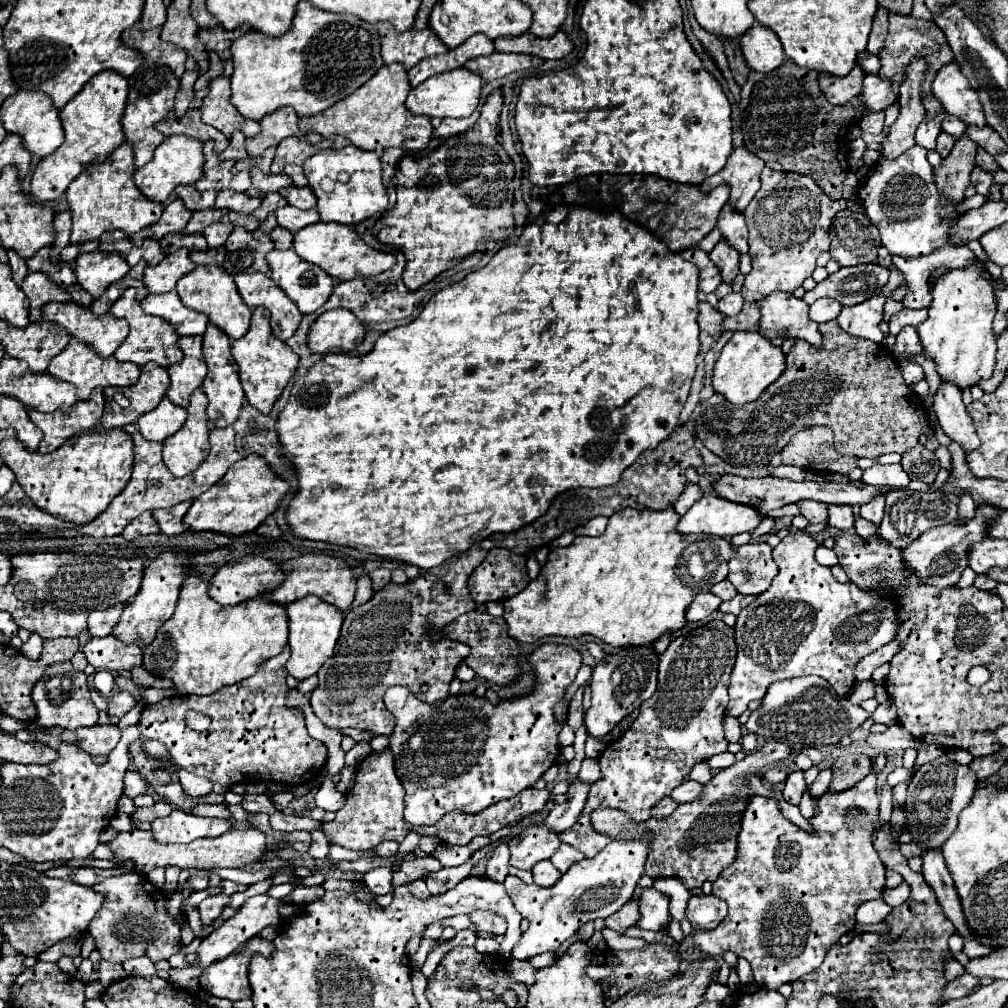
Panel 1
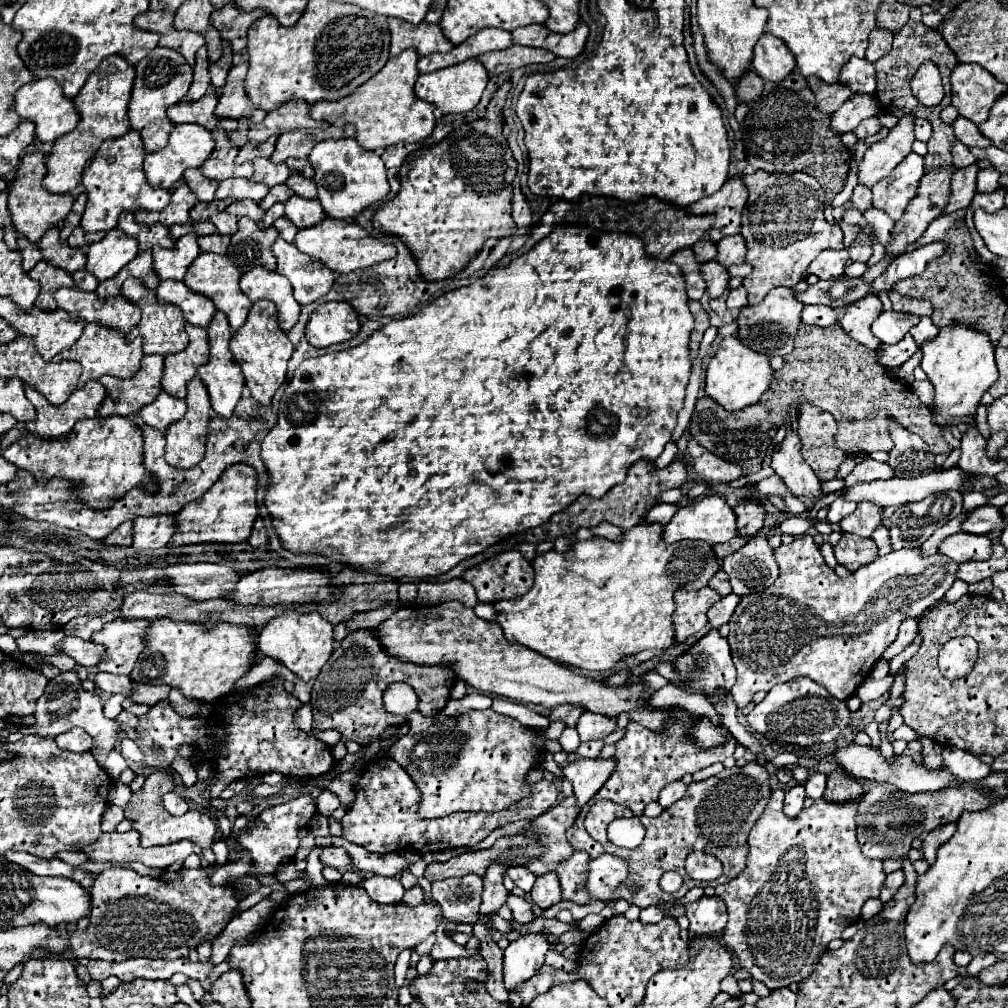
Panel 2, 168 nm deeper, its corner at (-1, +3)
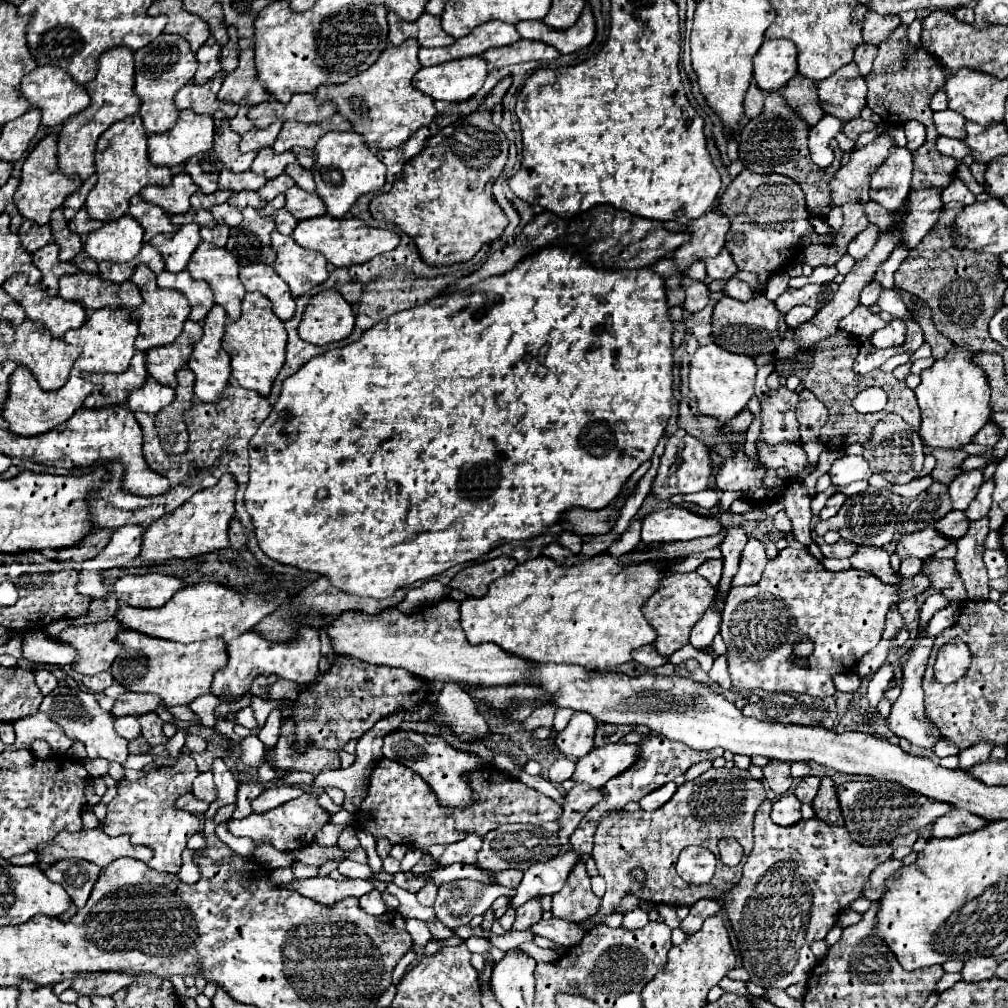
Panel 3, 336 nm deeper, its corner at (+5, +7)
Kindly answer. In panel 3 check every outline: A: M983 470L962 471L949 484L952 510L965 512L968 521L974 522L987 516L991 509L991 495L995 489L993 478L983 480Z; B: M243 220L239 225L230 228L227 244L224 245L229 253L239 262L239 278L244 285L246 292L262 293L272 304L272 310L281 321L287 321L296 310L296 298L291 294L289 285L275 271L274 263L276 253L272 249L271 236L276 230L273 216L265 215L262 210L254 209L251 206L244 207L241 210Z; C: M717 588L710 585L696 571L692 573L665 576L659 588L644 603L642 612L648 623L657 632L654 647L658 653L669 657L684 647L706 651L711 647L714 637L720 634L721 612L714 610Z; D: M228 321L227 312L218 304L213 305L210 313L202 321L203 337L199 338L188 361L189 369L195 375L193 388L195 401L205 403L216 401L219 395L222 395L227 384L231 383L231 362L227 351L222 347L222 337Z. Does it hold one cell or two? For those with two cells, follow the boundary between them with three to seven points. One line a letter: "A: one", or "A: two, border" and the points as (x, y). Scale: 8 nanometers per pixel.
A: two, border (984, 482), (974, 497), (965, 511)
B: two, border (273, 266), (265, 262), (258, 262), (241, 267)
C: two, border (713, 604), (706, 609), (704, 615), (690, 630), (687, 641), (688, 646)
D: one

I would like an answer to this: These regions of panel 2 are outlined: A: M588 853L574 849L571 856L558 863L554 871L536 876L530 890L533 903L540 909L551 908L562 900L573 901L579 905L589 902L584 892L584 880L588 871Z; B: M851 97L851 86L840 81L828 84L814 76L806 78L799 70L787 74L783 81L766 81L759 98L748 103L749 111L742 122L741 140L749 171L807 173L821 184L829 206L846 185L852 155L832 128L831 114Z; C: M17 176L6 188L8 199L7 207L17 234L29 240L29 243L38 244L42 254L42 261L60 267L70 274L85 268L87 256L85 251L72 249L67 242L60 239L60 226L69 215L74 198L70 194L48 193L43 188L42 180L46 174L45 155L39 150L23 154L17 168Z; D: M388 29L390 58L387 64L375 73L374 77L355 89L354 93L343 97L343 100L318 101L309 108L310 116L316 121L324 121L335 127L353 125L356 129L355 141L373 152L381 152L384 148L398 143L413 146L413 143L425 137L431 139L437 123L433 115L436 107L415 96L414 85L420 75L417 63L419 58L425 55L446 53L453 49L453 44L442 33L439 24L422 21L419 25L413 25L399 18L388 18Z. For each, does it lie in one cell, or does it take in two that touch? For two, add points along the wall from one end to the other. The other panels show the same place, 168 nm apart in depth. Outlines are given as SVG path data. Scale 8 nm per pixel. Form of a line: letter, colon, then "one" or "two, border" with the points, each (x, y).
A: two, border (555, 870), (559, 885), (562, 899)
B: two, border (807, 78), (807, 83), (814, 93), (817, 105), (830, 114)
C: two, border (58, 227), (56, 225), (52, 226), (38, 243)
D: two, border (390, 57), (409, 47), (419, 57)

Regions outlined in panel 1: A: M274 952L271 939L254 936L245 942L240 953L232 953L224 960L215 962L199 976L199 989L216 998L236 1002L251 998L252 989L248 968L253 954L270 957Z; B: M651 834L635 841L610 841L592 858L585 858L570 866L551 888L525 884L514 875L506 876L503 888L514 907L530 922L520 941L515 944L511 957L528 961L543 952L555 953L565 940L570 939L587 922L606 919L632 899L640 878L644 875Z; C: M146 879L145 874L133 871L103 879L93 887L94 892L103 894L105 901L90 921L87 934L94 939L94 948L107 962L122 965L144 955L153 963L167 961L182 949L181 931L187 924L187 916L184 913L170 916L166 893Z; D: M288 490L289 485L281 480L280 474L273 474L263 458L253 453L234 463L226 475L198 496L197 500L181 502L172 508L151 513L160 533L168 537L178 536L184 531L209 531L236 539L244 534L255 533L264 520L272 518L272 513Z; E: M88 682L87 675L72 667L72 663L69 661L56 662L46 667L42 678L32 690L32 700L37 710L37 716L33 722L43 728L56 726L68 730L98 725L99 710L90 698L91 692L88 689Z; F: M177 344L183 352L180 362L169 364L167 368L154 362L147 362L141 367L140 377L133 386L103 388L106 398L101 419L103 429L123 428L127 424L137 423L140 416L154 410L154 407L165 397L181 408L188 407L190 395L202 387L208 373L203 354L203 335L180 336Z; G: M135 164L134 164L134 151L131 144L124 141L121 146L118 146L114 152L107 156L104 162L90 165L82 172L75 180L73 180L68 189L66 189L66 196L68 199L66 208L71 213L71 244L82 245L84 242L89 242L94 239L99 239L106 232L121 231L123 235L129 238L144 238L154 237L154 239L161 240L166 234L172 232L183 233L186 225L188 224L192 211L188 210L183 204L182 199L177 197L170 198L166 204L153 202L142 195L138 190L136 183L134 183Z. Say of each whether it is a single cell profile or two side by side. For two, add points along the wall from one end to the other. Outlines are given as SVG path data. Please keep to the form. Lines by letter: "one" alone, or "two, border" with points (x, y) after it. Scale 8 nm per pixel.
A: one
B: one
C: one
D: two, border (191, 501), (189, 508), (182, 518), (185, 530)
E: one
F: two, border (167, 368), (169, 384), (165, 392), (166, 396)
G: two, border (165, 204), (161, 216), (154, 223), (137, 232), (134, 237)

